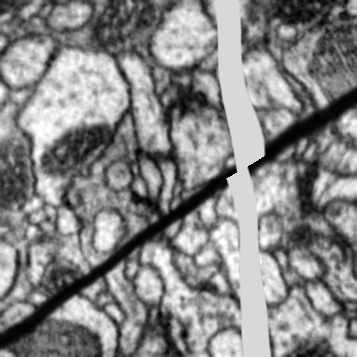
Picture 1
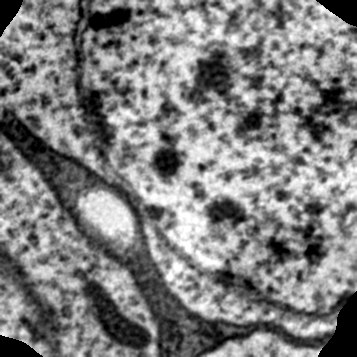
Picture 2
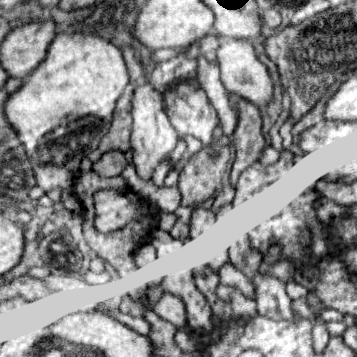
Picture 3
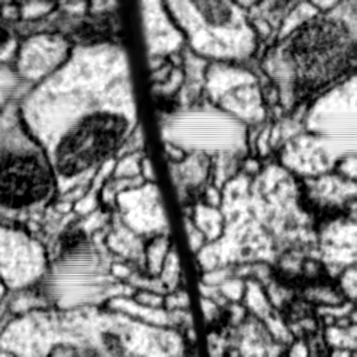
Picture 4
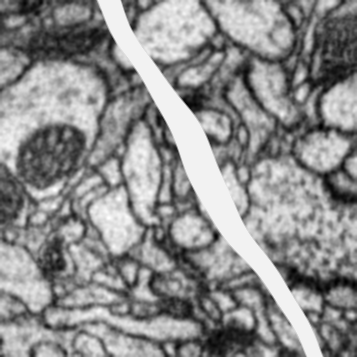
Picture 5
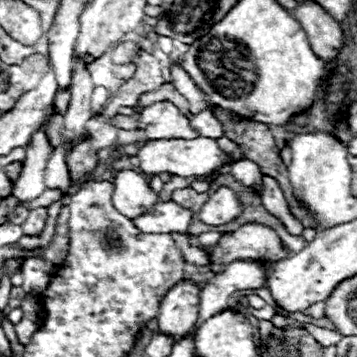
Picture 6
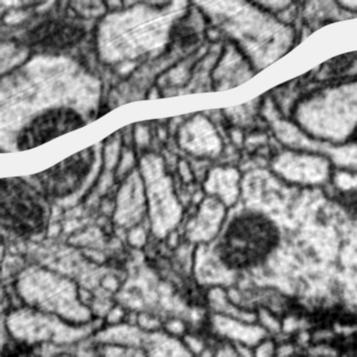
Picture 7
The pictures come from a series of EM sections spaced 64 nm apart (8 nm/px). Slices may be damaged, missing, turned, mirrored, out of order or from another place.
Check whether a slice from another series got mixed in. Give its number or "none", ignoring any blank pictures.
2

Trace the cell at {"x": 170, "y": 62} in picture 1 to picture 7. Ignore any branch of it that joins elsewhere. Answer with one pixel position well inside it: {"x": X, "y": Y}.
{"x": 141, "y": 33}

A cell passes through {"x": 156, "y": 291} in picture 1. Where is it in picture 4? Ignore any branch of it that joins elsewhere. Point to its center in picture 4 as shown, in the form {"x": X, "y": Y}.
{"x": 182, "y": 299}

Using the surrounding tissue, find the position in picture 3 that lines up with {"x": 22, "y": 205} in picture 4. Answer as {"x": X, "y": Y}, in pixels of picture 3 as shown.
{"x": 10, "y": 199}

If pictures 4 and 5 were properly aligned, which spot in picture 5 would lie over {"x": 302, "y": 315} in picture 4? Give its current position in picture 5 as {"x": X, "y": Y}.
{"x": 324, "y": 308}

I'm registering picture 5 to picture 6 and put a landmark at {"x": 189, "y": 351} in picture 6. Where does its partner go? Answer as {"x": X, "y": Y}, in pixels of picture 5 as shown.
{"x": 353, "y": 137}

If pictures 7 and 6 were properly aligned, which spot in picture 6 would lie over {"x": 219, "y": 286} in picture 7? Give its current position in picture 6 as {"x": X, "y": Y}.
{"x": 68, "y": 200}

